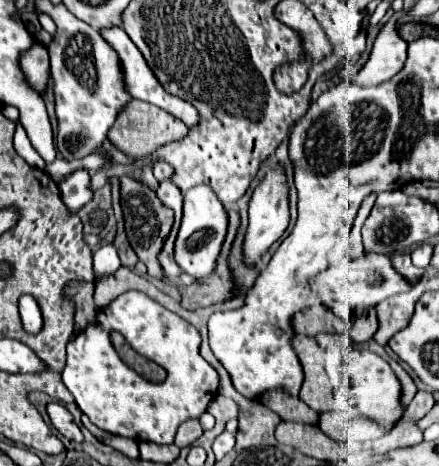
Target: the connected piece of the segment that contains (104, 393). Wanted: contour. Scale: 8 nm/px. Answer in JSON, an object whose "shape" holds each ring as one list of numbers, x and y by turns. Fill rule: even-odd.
{"shape":[[130,290,100,308,94,322,68,344,66,368,60,372,60,380,74,396,78,408,98,428,136,442,174,444,178,426,206,412,218,390,218,374,200,356,198,348,200,334,196,328,188,328,188,348,184,348,184,340,178,336,178,316,144,292],[112,332,120,332,138,354,158,362,168,372,166,382,152,383,128,368,112,346]]}

